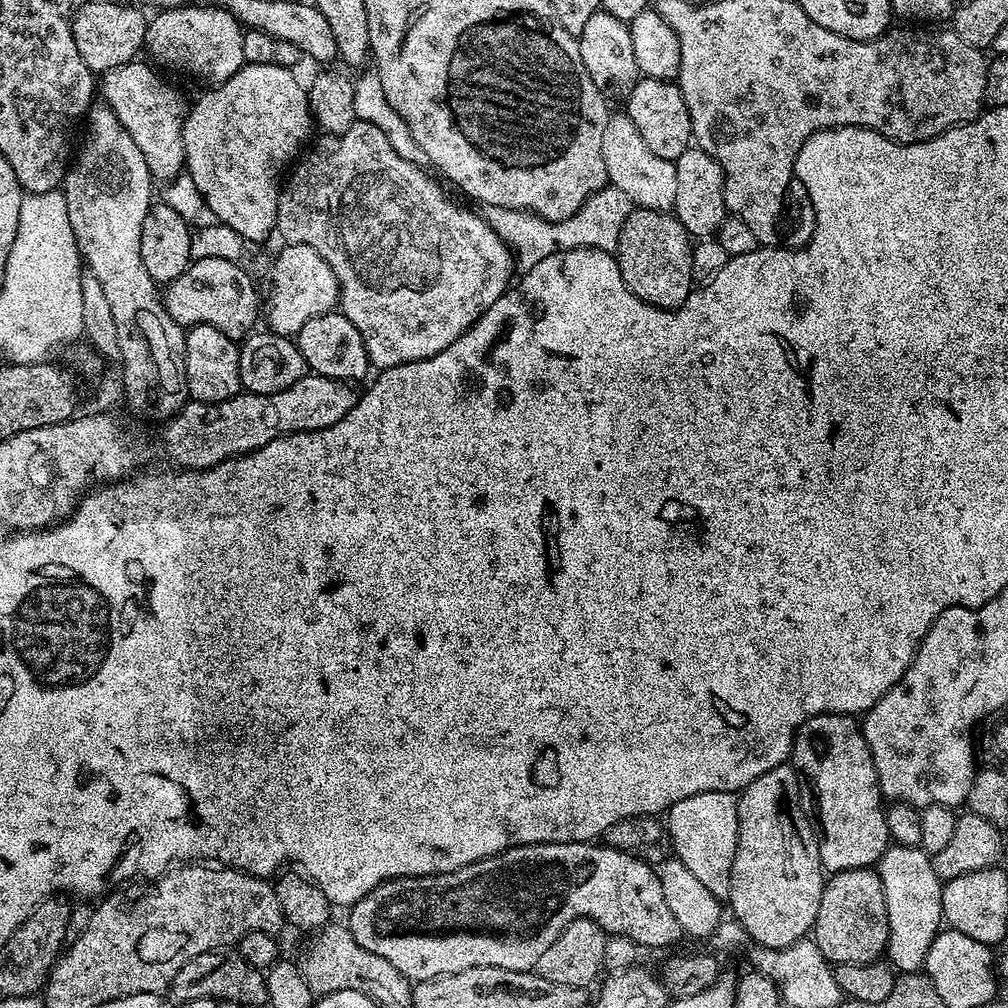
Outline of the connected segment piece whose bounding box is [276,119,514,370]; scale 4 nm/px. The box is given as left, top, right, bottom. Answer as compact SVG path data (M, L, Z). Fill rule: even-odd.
M356 119L348 130L340 135L324 134L317 142L316 149L305 155L303 159L295 165L296 173L292 176L292 181L285 183L282 188L280 205L278 206L278 218L276 219L276 232L281 236L284 244L309 244L326 258L330 270L340 283L340 298L338 301L339 311L343 312L350 322L354 322L354 327L358 329L358 334L362 334L362 342L366 342L366 354L369 365L373 369L383 370L402 366L406 362L418 362L446 350L450 342L458 342L458 338L465 332L471 324L478 322L502 293L508 291L513 283L514 275L514 253L505 244L502 238L488 225L487 220L479 211L471 212L468 208L463 208L460 204L455 204L430 177L423 171L421 165L408 162L394 150L390 144L390 138L365 120Z

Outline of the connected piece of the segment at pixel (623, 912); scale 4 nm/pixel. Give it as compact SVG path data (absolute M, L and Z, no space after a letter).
M566 842L565 844L519 844L513 848L507 848L505 852L499 852L496 856L487 856L473 864L462 866L453 872L443 872L437 876L400 876L396 880L388 880L379 884L370 894L366 894L361 900L351 905L352 912L346 919L346 927L352 931L358 946L371 950L386 962L390 962L410 982L432 980L436 976L446 974L458 974L458 970L470 970L474 966L498 966L502 970L518 970L519 972L531 972L536 967L538 958L550 950L550 942L562 934L562 930L568 925L569 920L593 920L596 925L603 928L605 933L614 936L625 936L634 943L648 948L664 948L672 944L676 939L681 939L682 933L678 921L674 919L674 913L670 911L666 897L662 894L662 882L657 869L643 858L637 858L632 854L625 854L619 848L610 848L603 842Z

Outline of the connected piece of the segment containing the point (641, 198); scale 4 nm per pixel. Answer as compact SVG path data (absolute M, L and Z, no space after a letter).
M609 115L606 130L602 133L602 162L606 162L608 184L622 190L622 194L626 194L626 198L630 198L635 207L659 212L675 209L678 194L675 163L658 158L658 154L651 152L642 134L638 134L638 126L630 122L628 115Z

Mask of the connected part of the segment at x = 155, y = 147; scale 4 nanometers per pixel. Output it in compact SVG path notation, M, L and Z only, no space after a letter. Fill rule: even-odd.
M138 63L120 65L103 73L98 84L98 92L99 95L104 95L101 96L103 103L107 104L110 110L114 110L126 134L130 134L130 138L134 138L134 143L142 150L153 181L173 181L186 168L184 120L188 117L190 100L187 100L174 85L167 84L151 63Z

